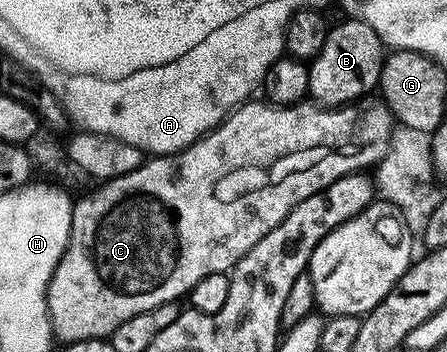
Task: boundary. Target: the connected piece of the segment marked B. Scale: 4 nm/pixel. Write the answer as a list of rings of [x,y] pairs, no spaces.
[[[345,19],[331,28],[324,47],[309,62],[309,96],[323,107],[349,105],[373,94],[382,80],[384,42],[360,19]]]

